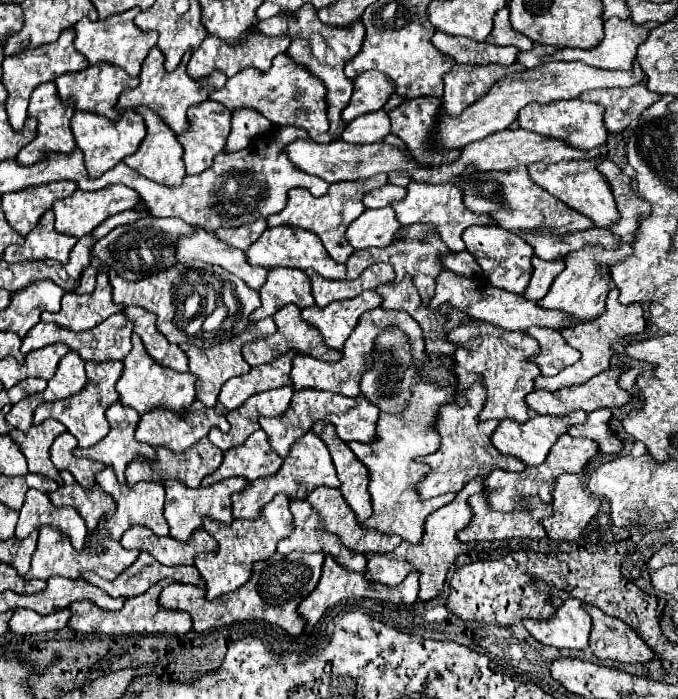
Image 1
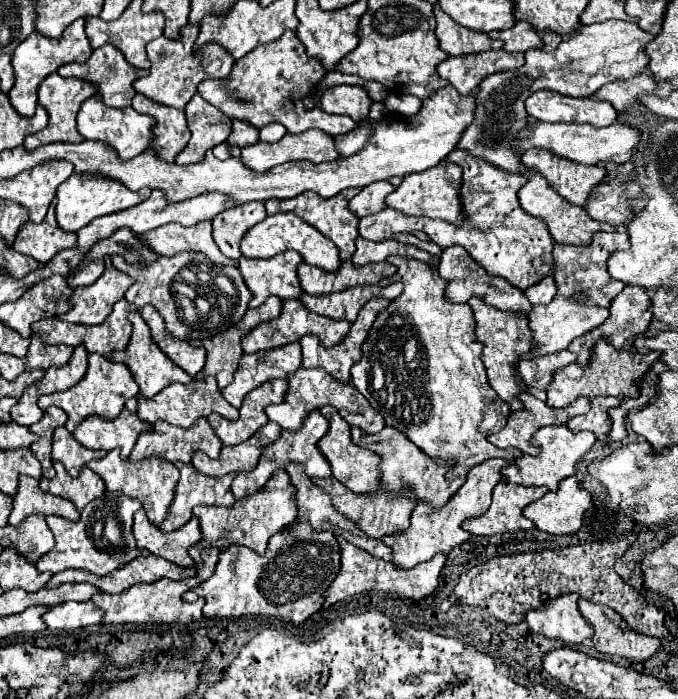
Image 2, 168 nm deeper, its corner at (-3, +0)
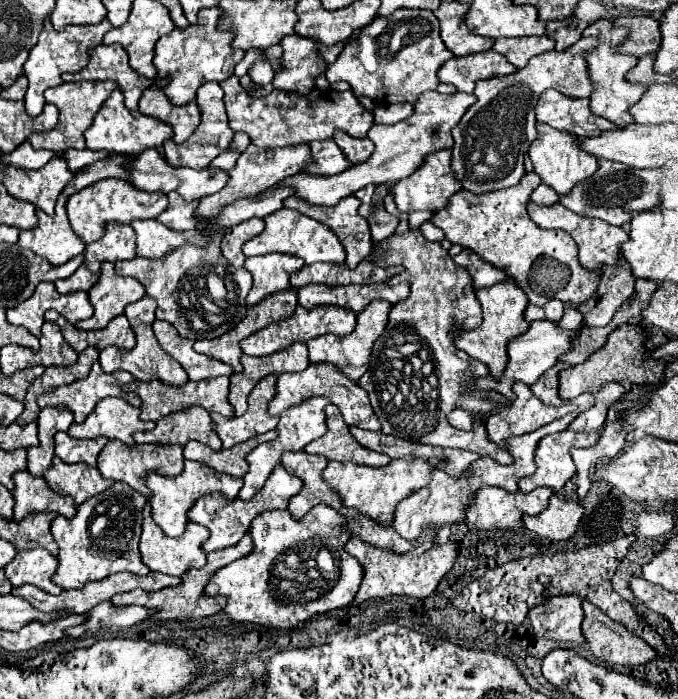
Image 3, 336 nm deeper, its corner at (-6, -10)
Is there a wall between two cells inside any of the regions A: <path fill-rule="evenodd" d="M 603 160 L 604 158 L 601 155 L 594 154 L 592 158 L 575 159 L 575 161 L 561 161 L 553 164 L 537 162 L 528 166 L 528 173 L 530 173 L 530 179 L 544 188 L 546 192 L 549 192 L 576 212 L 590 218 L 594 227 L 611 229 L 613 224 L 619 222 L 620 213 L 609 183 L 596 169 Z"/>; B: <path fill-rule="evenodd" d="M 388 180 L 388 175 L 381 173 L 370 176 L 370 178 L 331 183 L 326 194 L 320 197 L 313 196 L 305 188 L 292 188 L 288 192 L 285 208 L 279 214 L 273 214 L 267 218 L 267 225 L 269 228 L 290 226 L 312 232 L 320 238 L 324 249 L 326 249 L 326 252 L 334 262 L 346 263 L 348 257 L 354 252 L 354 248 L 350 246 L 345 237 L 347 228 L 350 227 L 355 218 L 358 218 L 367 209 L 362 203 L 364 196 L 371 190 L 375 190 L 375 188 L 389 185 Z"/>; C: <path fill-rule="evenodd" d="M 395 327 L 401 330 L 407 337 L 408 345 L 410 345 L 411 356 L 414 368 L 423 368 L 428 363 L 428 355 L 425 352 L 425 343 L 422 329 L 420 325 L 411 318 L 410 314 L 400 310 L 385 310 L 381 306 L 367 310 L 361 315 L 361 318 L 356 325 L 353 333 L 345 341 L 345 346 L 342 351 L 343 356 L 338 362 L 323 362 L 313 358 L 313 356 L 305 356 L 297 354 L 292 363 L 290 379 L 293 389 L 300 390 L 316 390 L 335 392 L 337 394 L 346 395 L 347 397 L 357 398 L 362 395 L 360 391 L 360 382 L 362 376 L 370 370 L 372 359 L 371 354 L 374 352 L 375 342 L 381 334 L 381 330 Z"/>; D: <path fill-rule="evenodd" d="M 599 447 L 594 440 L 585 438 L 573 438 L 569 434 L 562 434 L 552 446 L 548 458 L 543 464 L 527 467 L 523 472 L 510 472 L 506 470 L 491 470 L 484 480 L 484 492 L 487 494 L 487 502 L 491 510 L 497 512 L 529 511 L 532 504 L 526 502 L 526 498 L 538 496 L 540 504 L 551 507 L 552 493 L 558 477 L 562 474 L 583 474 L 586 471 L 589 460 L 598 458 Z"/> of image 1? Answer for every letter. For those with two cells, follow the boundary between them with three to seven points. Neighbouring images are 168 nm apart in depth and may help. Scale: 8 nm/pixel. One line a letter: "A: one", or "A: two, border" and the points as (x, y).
A: one
B: one
C: one
D: one

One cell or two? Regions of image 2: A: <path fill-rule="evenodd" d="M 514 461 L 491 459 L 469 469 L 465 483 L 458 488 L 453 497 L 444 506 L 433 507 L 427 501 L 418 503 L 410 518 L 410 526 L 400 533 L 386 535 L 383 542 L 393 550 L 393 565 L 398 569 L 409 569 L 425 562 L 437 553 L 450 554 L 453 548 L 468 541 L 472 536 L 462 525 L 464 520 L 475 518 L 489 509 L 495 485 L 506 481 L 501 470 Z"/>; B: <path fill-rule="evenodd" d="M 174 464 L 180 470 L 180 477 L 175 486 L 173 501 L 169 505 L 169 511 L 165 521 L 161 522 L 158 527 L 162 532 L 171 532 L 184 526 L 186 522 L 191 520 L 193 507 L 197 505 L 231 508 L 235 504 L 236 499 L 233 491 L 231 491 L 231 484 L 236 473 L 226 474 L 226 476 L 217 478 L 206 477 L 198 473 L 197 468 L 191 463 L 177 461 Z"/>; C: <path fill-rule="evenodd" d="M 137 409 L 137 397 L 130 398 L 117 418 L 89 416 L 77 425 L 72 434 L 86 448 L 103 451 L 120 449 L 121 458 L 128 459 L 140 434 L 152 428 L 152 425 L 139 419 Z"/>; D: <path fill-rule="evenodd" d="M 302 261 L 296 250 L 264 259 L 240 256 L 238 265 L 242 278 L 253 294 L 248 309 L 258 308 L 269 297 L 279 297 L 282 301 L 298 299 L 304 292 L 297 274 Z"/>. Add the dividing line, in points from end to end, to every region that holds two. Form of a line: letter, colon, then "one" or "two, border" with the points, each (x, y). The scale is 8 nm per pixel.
A: one
B: one
C: one
D: one

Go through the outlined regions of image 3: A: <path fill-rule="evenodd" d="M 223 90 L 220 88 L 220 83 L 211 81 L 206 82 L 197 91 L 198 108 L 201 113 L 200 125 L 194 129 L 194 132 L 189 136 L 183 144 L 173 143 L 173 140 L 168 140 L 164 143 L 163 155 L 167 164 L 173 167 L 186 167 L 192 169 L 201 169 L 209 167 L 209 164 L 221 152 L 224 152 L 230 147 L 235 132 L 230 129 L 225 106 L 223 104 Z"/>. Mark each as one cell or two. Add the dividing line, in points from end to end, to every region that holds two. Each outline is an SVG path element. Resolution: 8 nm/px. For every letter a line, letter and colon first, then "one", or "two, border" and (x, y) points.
A: one

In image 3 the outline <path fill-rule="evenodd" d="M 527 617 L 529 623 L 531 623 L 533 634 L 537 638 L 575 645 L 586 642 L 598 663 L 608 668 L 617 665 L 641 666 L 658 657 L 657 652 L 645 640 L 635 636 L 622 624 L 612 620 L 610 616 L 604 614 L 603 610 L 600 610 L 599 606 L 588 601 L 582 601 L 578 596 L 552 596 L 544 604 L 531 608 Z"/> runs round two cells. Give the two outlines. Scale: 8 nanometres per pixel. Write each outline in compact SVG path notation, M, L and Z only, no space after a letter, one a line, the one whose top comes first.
M562 595L552 596L544 604L531 608L527 617L533 634L561 643L584 644L582 603L578 596Z
M583 601L582 609L584 617L582 619L582 635L588 644L591 653L595 656L598 663L608 668L614 666L641 666L648 664L651 660L658 657L657 652L642 640L639 636L635 636L633 632L627 630L618 622L615 622L600 610L599 606L595 606L588 601Z

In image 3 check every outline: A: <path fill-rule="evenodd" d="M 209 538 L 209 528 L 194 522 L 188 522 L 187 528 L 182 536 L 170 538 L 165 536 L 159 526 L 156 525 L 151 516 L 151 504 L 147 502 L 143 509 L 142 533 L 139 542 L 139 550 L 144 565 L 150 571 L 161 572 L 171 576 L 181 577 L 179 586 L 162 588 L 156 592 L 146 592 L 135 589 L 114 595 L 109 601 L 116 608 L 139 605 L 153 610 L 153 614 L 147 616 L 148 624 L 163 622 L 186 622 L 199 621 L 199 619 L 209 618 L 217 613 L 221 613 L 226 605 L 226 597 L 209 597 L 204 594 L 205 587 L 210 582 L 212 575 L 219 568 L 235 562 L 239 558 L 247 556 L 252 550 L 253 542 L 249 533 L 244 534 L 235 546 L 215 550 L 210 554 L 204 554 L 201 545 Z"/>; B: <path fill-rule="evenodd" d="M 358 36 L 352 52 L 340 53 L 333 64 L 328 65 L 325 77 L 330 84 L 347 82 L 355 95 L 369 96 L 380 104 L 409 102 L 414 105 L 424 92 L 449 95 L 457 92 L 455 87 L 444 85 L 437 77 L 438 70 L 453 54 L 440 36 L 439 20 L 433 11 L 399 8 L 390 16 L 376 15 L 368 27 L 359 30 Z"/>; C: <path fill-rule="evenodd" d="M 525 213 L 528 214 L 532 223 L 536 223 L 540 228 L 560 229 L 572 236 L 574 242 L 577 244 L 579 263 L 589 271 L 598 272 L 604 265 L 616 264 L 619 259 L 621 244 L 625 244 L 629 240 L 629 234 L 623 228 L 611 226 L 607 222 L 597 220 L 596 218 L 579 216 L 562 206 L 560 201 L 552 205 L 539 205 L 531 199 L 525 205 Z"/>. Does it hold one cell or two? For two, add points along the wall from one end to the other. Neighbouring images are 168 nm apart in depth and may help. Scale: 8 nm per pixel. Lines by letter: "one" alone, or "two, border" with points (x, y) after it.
A: two, border (207, 554), (205, 561), (200, 567), (189, 569), (182, 577)
B: one
C: one

